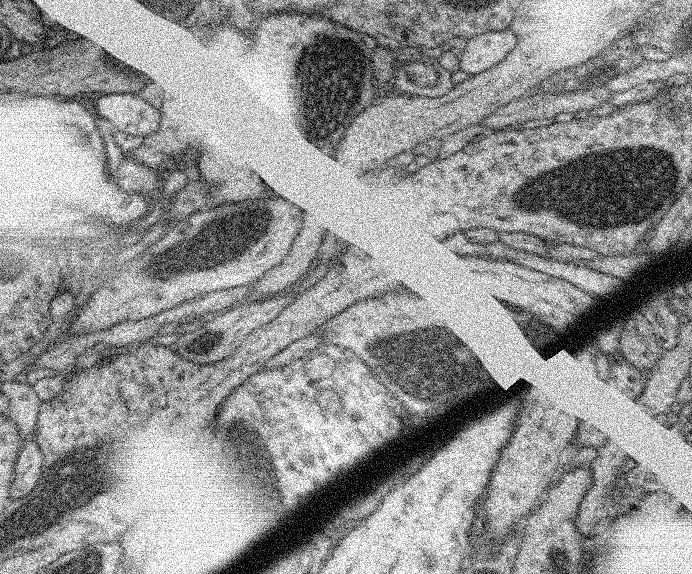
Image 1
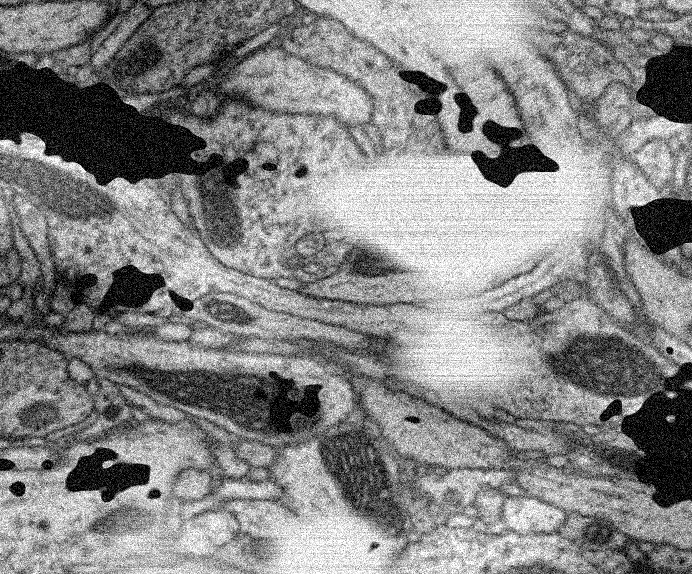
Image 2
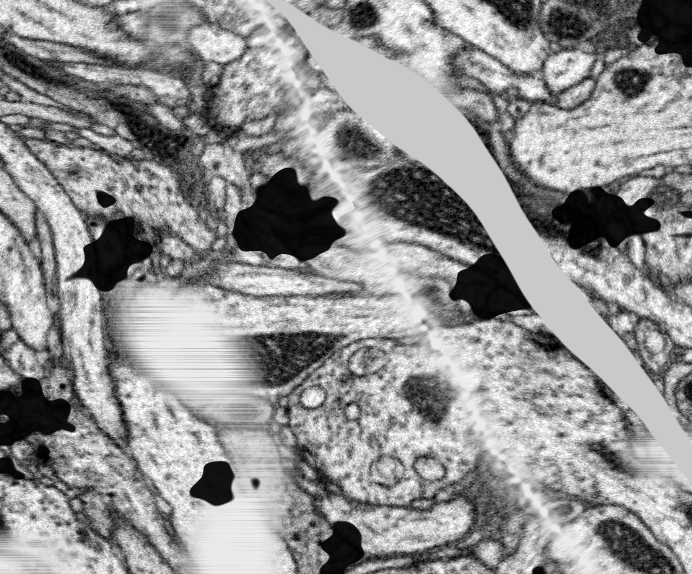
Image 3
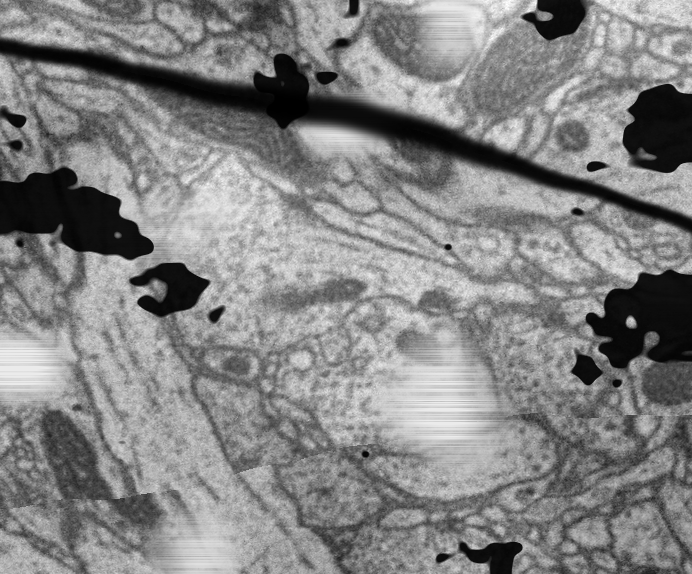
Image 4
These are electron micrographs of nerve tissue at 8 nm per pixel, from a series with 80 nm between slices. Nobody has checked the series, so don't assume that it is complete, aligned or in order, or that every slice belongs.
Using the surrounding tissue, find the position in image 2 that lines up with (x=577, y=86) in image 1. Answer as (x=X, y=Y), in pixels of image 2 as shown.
(x=605, y=457)

